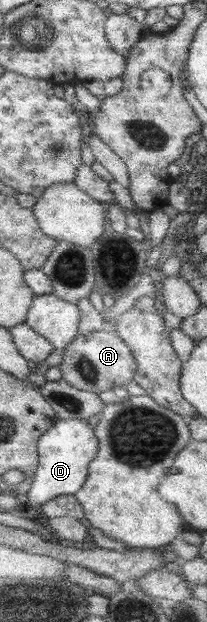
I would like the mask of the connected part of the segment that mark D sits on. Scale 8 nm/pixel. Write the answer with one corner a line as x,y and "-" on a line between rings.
81,418
59,419
40,438
38,469
34,474
30,491
23,496
27,505
41,507
54,498
76,495
82,489
89,476
90,465
95,461
99,451
99,438
95,429
85,421

